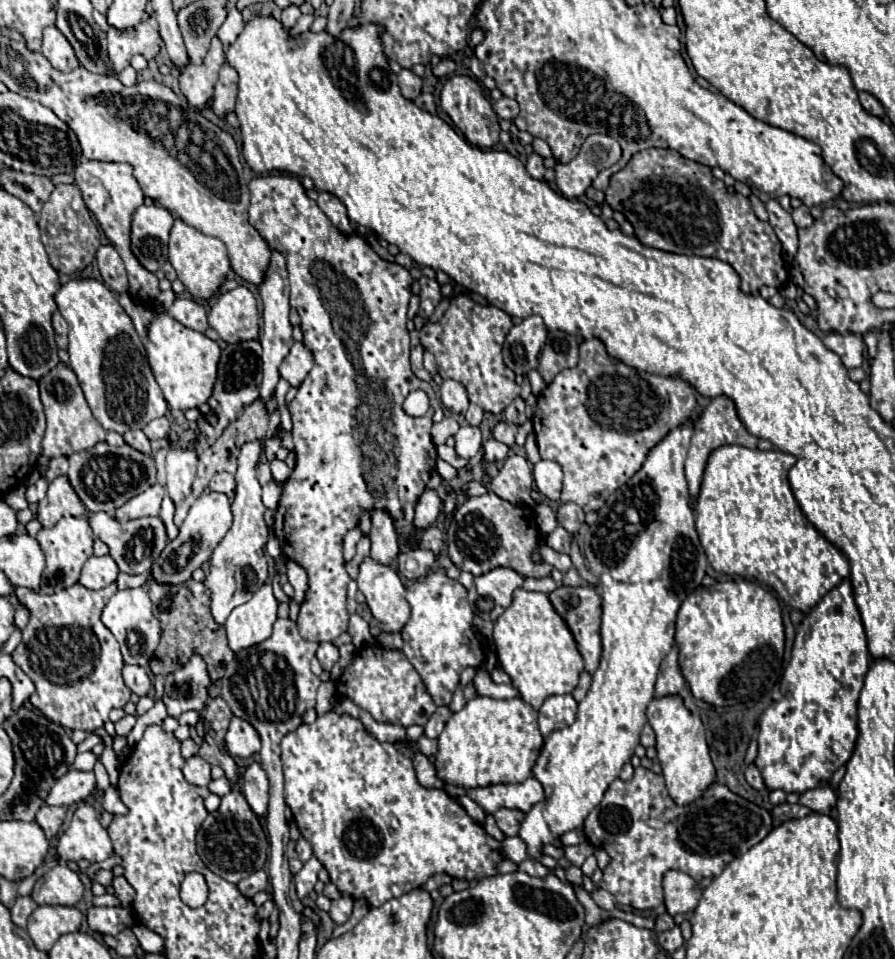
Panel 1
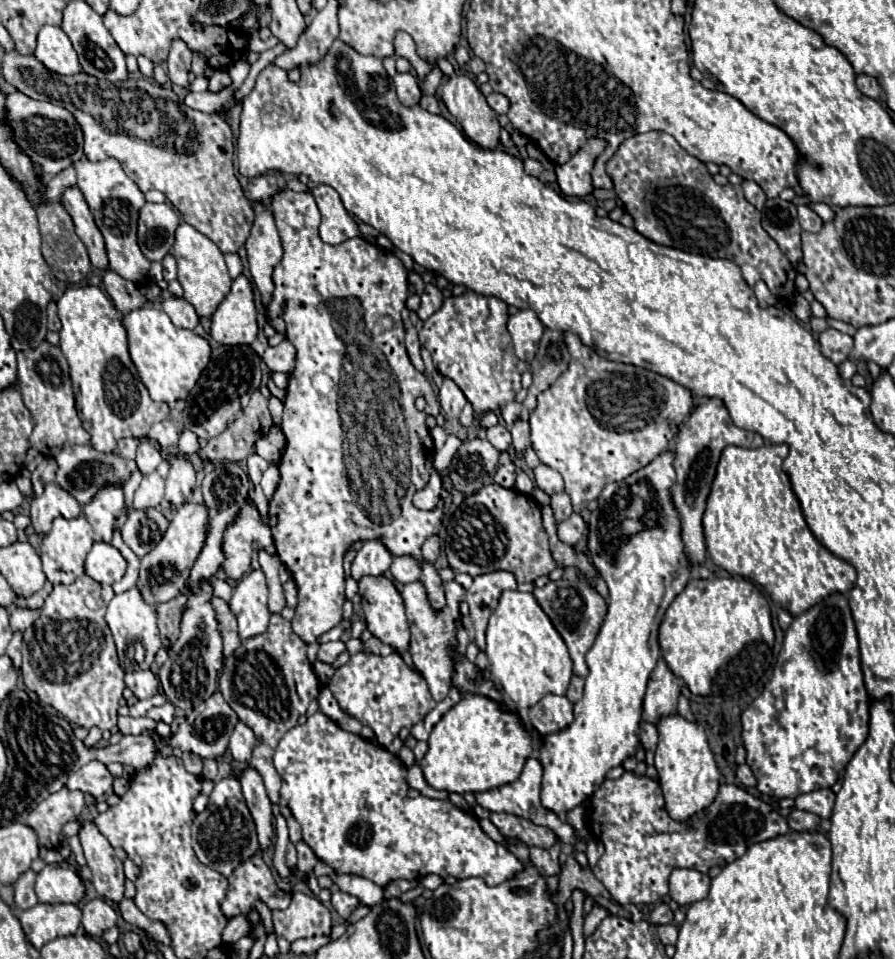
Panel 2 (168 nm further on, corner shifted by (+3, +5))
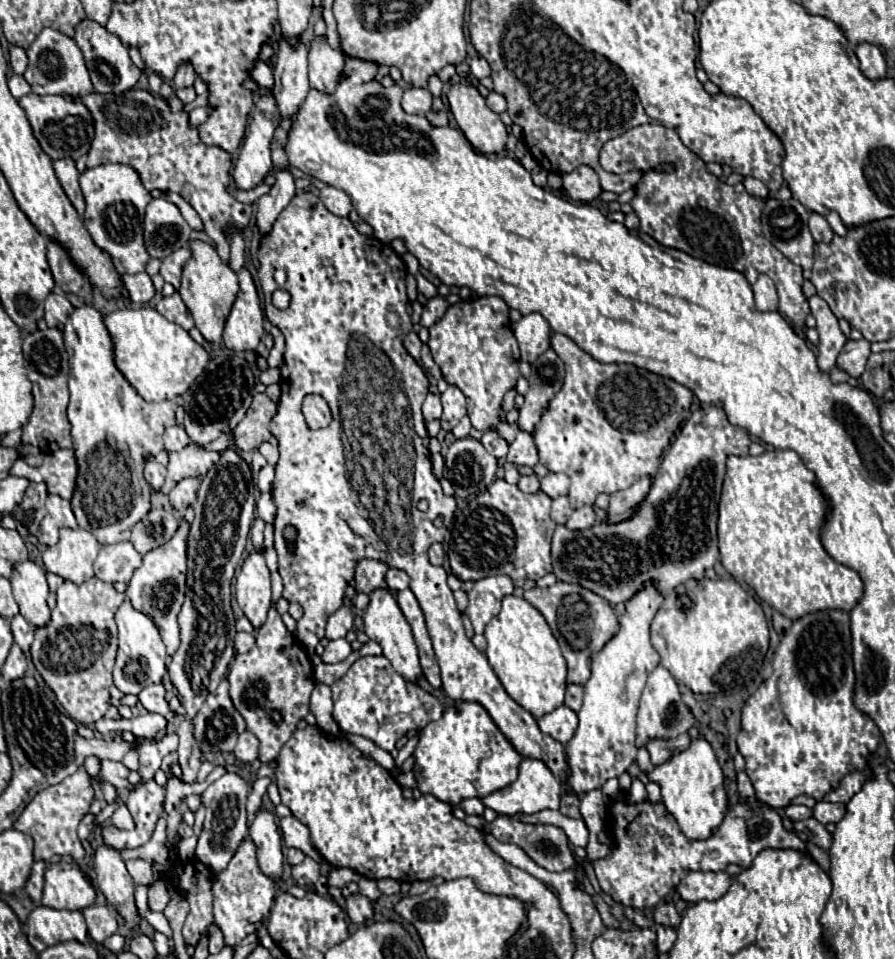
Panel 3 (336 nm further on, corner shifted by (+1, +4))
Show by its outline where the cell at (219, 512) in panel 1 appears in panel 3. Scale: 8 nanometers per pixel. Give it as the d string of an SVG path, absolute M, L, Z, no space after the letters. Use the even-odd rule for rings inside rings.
M183 519L179 523L179 529L167 543L149 551L147 555L143 555L143 565L133 573L133 579L129 581L129 587L127 587L127 597L131 599L133 607L137 611L149 615L153 619L153 623L157 625L157 629L163 637L163 643L167 645L169 655L173 655L179 647L177 615L179 615L179 607L183 605L183 597L185 597L187 535L189 535L189 523Z

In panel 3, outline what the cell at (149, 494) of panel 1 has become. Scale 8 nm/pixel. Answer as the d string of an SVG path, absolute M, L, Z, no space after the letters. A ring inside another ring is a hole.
M187 445L183 451L169 453L169 465L167 465L167 477L165 477L165 485L161 489L153 489L151 487L151 495L167 495L177 481L181 481L183 477L199 477L203 473L209 471L209 467L213 467L219 459L219 453L213 451L203 451L197 445Z

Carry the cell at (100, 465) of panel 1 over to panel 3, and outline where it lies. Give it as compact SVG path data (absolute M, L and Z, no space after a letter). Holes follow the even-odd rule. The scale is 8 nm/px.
M61 449L57 453L49 453L39 469L43 477L47 479L45 483L49 493L57 493L63 499L73 497L75 479L79 473L73 449Z

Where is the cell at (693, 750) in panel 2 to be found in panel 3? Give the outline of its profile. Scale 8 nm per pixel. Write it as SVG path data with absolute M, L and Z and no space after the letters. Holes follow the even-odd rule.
M703 737L693 739L687 749L677 751L667 763L657 765L649 779L659 783L663 803L669 809L669 813L673 813L673 817L677 819L685 837L705 839L711 835L713 827L717 827L725 817L727 811L727 793L723 787L725 777L711 745Z

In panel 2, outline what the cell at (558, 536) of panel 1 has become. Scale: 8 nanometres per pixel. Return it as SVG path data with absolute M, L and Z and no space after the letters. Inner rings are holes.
M575 512L571 514L571 518L567 518L561 524L557 524L559 540L565 542L565 544L571 544L571 546L575 546L583 538L585 532L587 532L585 520L581 518L581 514L575 514Z

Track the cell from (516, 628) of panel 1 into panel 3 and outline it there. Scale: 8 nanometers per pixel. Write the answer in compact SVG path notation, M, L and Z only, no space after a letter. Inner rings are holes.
M503 597L501 611L485 627L487 659L505 691L535 719L563 705L567 687L567 663L545 617L523 597Z

